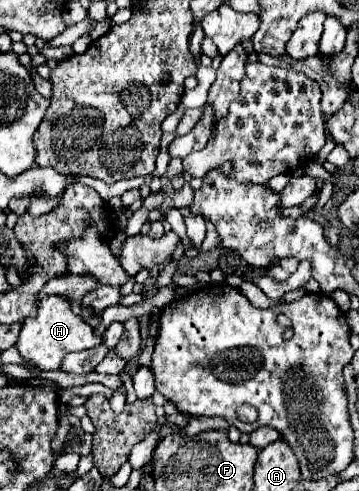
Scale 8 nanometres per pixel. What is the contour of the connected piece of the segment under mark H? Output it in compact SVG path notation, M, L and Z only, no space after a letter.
M57 295L45 297L37 303L37 315L29 317L21 325L21 333L17 339L17 351L27 361L25 367L35 367L39 371L59 369L61 359L71 351L83 351L99 345L103 341L101 335L95 335L93 327L87 325L79 315L75 315L69 307L67 299Z

